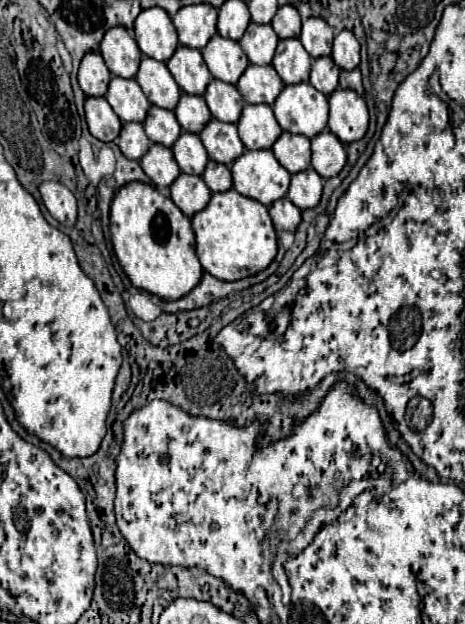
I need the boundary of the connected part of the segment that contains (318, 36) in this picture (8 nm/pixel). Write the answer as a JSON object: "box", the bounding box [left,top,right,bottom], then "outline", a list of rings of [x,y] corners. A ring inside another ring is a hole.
{"box":[299,16,335,58],"outline":[[[311,16],[303,22],[299,38],[301,38],[301,44],[305,46],[305,50],[313,58],[329,56],[331,54],[331,44],[333,44],[333,38],[335,38],[335,30],[323,18]]]}

